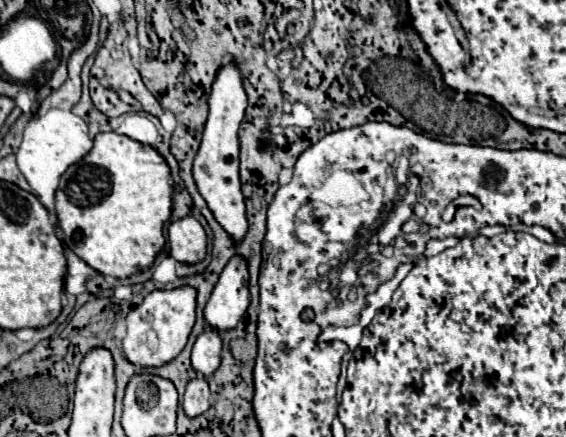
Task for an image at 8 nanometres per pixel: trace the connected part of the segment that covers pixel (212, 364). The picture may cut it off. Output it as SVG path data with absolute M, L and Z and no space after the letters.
M204 327L204 331L198 335L194 349L192 349L194 369L202 373L204 377L212 375L220 365L220 353L222 353L220 333L212 327Z

